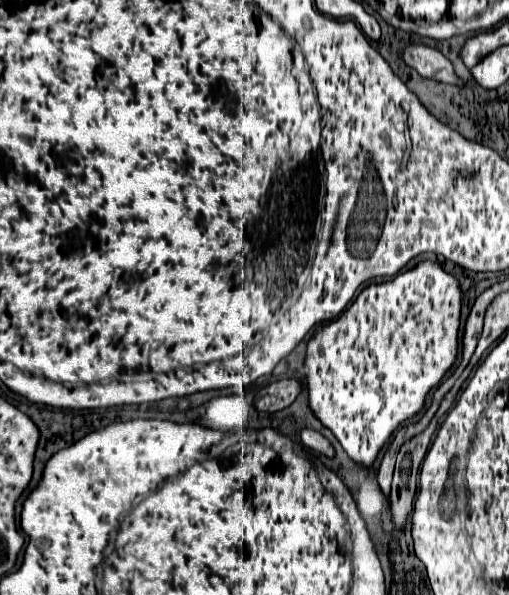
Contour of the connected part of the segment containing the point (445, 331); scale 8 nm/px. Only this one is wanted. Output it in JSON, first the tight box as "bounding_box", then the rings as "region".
{"bounding_box":[304,261,460,467],"region":[[[422,261],[414,269],[398,273],[392,281],[372,283],[362,289],[336,321],[318,327],[310,337],[304,357],[308,405],[316,419],[334,433],[354,463],[372,467],[392,433],[424,409],[428,393],[452,369],[460,347],[460,307],[460,281],[446,273],[438,261]]]}

